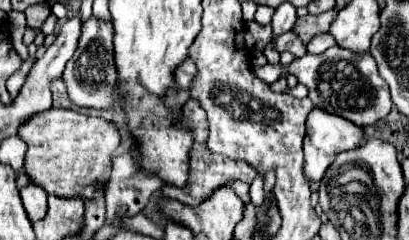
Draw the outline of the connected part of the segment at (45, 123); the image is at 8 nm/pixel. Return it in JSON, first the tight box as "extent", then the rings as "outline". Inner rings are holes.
{"extent":[18,109,120,199],"outline":[[[48,109],[32,115],[20,125],[18,137],[28,145],[24,173],[34,185],[56,197],[84,195],[84,199],[92,199],[110,175],[110,155],[120,145],[116,125],[70,109]]]}

